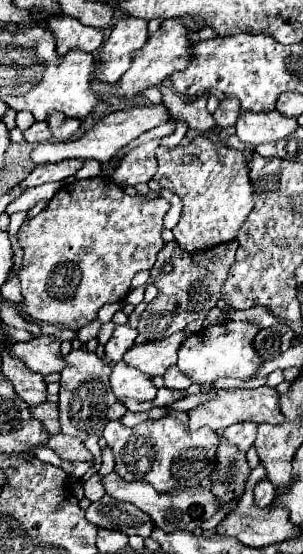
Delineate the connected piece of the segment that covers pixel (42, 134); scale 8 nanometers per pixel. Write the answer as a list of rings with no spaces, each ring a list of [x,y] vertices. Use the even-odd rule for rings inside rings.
[[[35,122],[29,130],[23,132],[27,142],[45,142],[51,140],[51,130],[47,126],[47,122]]]

